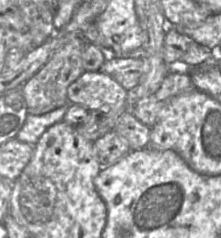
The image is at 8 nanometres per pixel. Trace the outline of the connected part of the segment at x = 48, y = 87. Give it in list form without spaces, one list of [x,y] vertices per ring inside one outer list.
[[[82,36],[72,37],[53,53],[48,62],[31,79],[22,85],[22,94],[30,115],[42,115],[69,105],[67,89],[85,72],[82,60],[86,44]]]

